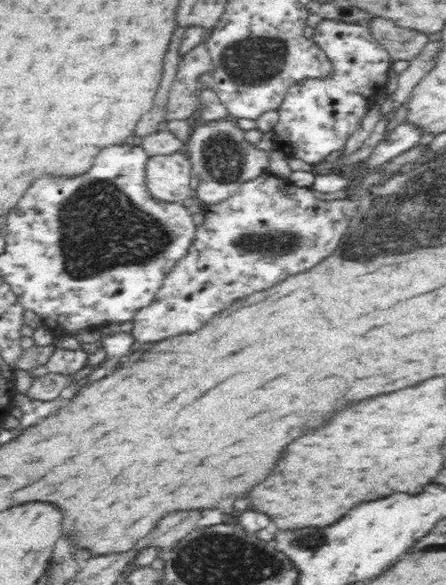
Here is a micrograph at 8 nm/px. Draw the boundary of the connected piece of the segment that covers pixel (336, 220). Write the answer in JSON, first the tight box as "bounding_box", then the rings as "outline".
{"bounding_box":[132,170,354,343],"outline":[[[262,170],[260,175],[242,182],[230,199],[204,209],[204,224],[198,227],[196,241],[192,243],[188,255],[168,273],[156,301],[138,311],[132,320],[133,337],[141,343],[156,343],[183,334],[182,331],[202,329],[214,315],[224,311],[228,303],[231,305],[256,291],[284,281],[294,273],[318,265],[338,247],[338,241],[346,233],[346,227],[354,215],[354,201],[320,201],[310,187],[294,186],[290,180]]]}

